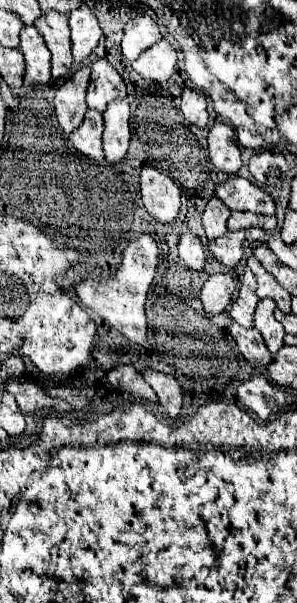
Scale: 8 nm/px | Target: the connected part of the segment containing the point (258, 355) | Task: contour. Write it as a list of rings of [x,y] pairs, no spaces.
[[[231,323],[229,333],[233,335],[239,351],[243,353],[243,357],[247,359],[247,363],[251,365],[269,365],[271,363],[271,353],[265,349],[263,345],[263,337],[259,337],[259,331],[255,327],[251,329],[243,329],[237,323]]]

